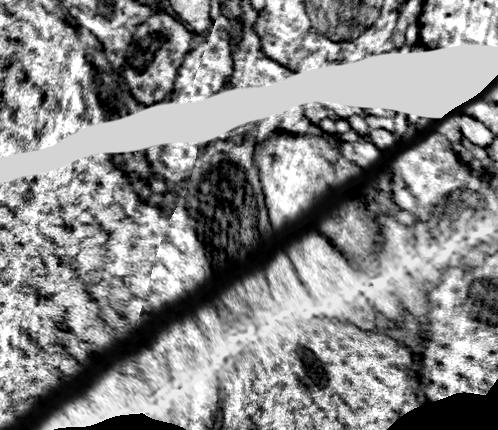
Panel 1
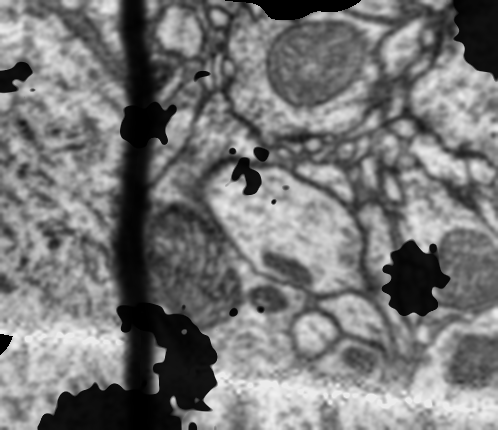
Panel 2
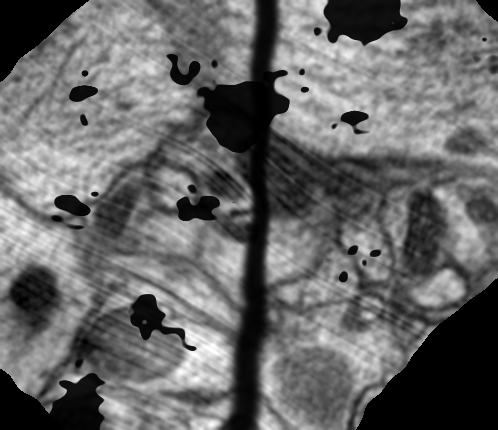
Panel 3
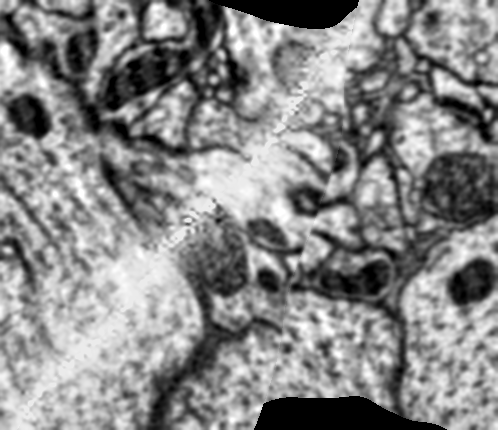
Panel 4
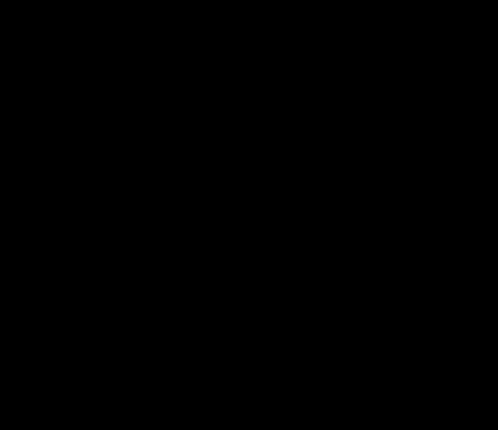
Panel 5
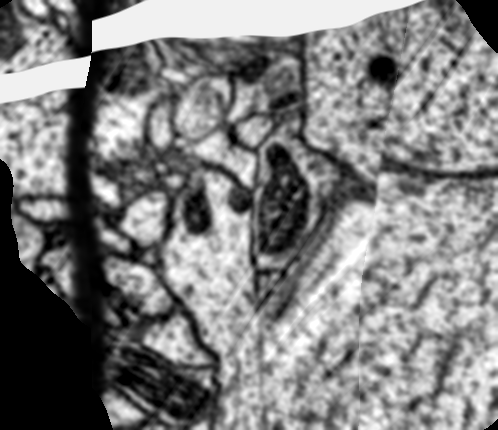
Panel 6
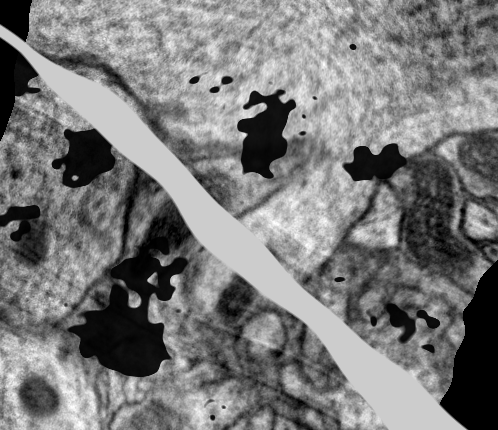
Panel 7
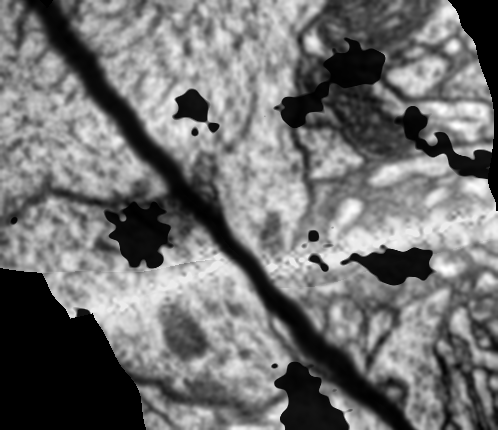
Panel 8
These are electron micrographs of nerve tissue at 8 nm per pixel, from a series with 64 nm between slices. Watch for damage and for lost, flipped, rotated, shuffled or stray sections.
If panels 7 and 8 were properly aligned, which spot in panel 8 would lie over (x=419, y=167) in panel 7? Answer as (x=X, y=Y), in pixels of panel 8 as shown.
(x=307, y=85)

